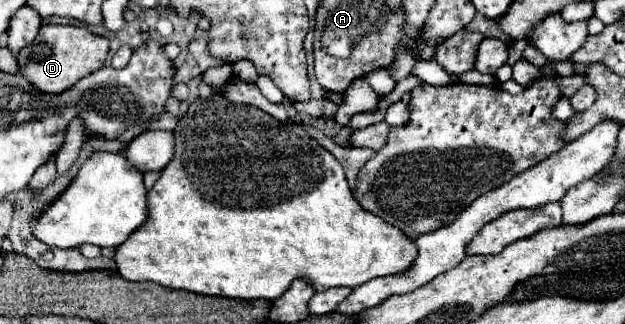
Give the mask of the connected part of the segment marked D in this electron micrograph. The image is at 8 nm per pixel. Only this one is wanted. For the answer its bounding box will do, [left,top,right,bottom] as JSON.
[18,24,108,94]

